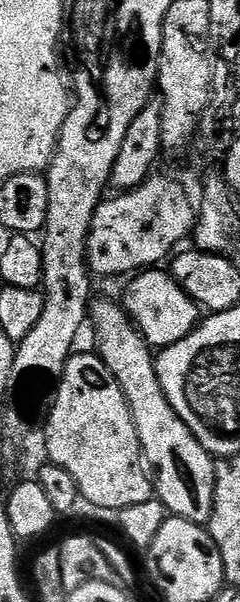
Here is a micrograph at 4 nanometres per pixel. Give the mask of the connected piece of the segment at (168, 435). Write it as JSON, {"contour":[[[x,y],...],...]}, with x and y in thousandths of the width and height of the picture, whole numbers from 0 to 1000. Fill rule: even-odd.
{"contour":[[[413,498],[379,512],[388,565],[404,570],[396,585],[446,615],[479,621],[513,648],[513,661],[529,661],[563,714],[579,721],[596,769],[633,796],[650,829],[679,834],[692,852],[842,874],[867,872],[896,834],[904,772],[892,759],[821,733],[813,721],[796,721],[779,701],[729,688],[729,674],[713,674],[696,654],[679,654],[642,580],[554,540],[538,520],[500,503]]]}

